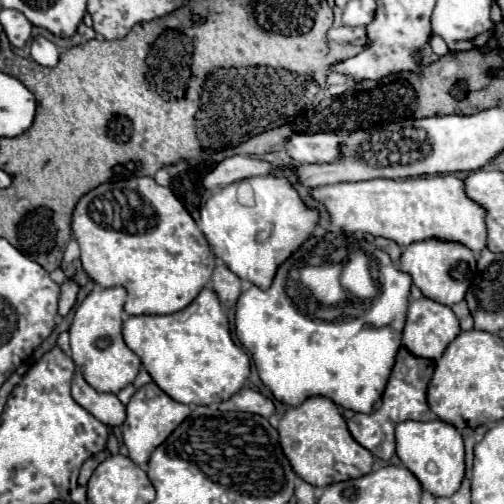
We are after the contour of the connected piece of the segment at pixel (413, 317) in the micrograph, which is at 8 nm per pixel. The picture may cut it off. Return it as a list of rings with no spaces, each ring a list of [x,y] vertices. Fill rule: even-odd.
[[[422,297],[408,307],[402,345],[416,357],[438,361],[458,333],[460,325],[452,309]]]

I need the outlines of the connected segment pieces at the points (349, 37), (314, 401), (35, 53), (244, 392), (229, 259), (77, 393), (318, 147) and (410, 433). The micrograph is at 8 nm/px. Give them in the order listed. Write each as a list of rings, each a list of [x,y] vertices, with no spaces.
[[[334,27],[328,31],[328,37],[340,43],[352,43],[356,39],[362,39],[364,35],[366,35],[364,27]]]
[[[310,397],[300,407],[292,407],[284,413],[278,425],[279,443],[288,457],[292,469],[314,487],[328,487],[334,483],[356,479],[370,473],[372,455],[358,445],[338,407],[326,397]]]
[[[36,37],[30,45],[30,51],[32,51],[32,59],[44,67],[56,67],[56,63],[60,59],[58,47],[44,37]]]
[[[244,387],[230,399],[222,401],[220,411],[248,411],[248,413],[256,413],[256,415],[262,415],[268,419],[274,415],[274,401],[266,395],[262,395],[260,391]]]
[[[262,175],[250,177],[250,187],[254,191],[254,205],[242,205],[236,195],[236,183],[216,191],[200,208],[200,229],[206,235],[216,259],[226,263],[226,267],[236,273],[240,279],[254,283],[260,289],[268,289],[276,275],[276,269],[296,251],[300,245],[310,239],[314,227],[320,221],[320,213],[300,199],[294,183],[286,175]]]
[[[76,371],[72,379],[72,397],[78,405],[90,411],[98,421],[108,427],[120,427],[126,419],[126,407],[114,393],[98,393],[84,379],[82,373]]]
[[[302,133],[290,137],[286,151],[290,157],[302,163],[336,163],[342,157],[342,137],[336,133]]]
[[[440,419],[418,423],[404,421],[396,427],[396,453],[400,461],[414,473],[422,489],[434,497],[450,497],[460,489],[464,479],[464,441],[454,425]]]

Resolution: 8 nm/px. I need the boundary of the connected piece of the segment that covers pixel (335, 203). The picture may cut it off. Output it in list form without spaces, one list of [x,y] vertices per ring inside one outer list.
[[[456,175],[410,177],[410,179],[372,179],[356,183],[336,183],[316,187],[312,195],[322,201],[332,223],[346,233],[370,233],[406,247],[416,241],[440,239],[454,241],[474,253],[486,249],[486,209],[466,193],[464,179]]]

